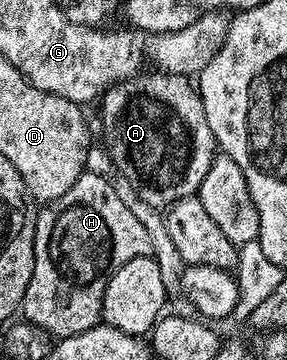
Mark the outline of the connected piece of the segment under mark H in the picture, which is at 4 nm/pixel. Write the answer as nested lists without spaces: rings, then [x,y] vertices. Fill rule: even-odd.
[[[81,175],[63,197],[42,207],[35,225],[35,269],[19,311],[34,328],[57,335],[53,337],[83,333],[102,322],[103,293],[110,275],[131,257],[150,254],[151,239],[123,205],[114,184],[101,175]]]

